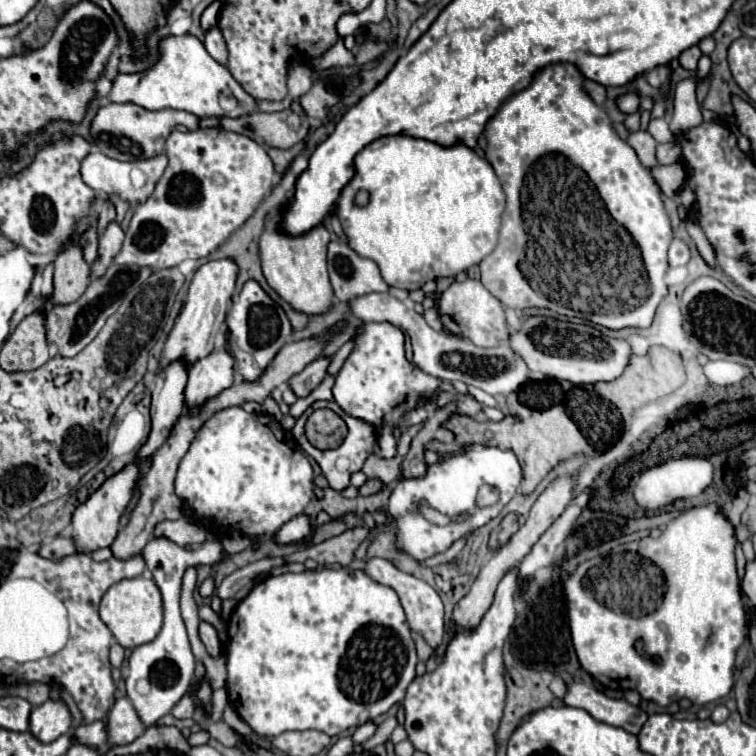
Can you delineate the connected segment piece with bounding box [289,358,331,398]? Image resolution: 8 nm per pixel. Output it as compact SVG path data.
M317 358L317 360L311 362L309 366L305 366L303 372L299 372L297 376L293 376L293 378L289 380L293 392L295 392L299 398L307 398L307 396L323 382L323 378L327 376L329 360L331 360L331 358Z

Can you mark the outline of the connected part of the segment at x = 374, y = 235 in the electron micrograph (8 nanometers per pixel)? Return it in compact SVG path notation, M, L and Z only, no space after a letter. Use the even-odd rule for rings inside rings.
M404 134L390 135L375 142L371 142L369 146L365 146L357 156L355 156L355 168L357 168L357 174L355 178L343 188L341 196L339 196L339 202L337 202L337 218L341 220L341 226L347 234L347 240L349 240L349 246L363 258L371 258L379 264L381 268L381 276L383 280L389 284L389 286L395 286L395 288L403 288L403 290L417 290L421 288L427 280L437 280L441 276L457 276L459 272L465 272L467 268L471 268L473 264L479 264L487 254L493 252L493 248L497 246L497 238L499 238L499 228L501 228L501 214L505 210L505 194L501 190L501 184L499 184L499 178L495 176L491 164L487 164L487 160L479 158L475 154L475 150L467 148L467 146L453 146L453 148L445 148L445 146L439 146L435 142L423 140L420 138L413 138ZM359 190L367 190L369 192L369 204L367 206L357 206L355 204L355 194Z

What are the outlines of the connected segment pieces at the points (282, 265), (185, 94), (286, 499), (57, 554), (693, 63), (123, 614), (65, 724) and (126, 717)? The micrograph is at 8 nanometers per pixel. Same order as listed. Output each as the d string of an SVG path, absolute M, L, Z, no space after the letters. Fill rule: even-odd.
M279 210L269 214L265 232L261 236L261 268L267 284L287 302L293 310L307 316L325 314L333 306L333 288L327 276L327 244L329 232L325 226L319 226L305 236L289 238L279 232Z
M169 36L161 42L161 58L159 62L139 74L117 74L113 80L113 90L109 94L111 102L131 102L143 106L145 110L185 110L195 114L197 118L217 116L217 118L239 118L243 114L251 114L257 110L255 98L251 98L239 82L231 76L227 66L219 64L205 50L199 38L185 36ZM221 96L231 98L231 108L221 106Z
M239 406L221 410L203 424L175 476L175 494L193 520L203 524L203 528L235 528L249 538L263 538L277 532L287 520L305 510L313 498L313 490L313 468L291 432L267 414L249 414Z
M57 536L53 538L49 544L43 544L39 554L47 560L53 560L53 562L61 562L63 558L71 556L71 554L77 554L77 546L75 546L75 540L73 538L65 538L65 536Z
M691 46L691 48L683 50L681 56L679 56L681 68L685 68L685 70L689 70L689 72L695 74L695 72L697 72L697 60L699 60L699 56L701 56L699 46Z
M135 576L135 578L125 578L117 584L113 584L103 600L101 600L101 620L105 626L113 632L115 640L123 648L137 648L141 644L151 642L163 624L163 604L161 604L161 592L157 584L149 576Z
M47 700L31 710L29 724L31 724L31 732L41 742L53 742L65 732L69 732L73 718L63 700Z
M119 698L113 702L109 710L109 744L129 744L145 730L143 722L139 722L139 714L127 698Z

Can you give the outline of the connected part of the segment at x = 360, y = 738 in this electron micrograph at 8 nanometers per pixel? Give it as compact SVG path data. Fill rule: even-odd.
M365 722L363 726L359 726L359 728L353 732L353 742L357 742L357 744L365 742L367 738L371 738L371 736L375 734L375 730L377 730L377 724L373 724L373 722Z

